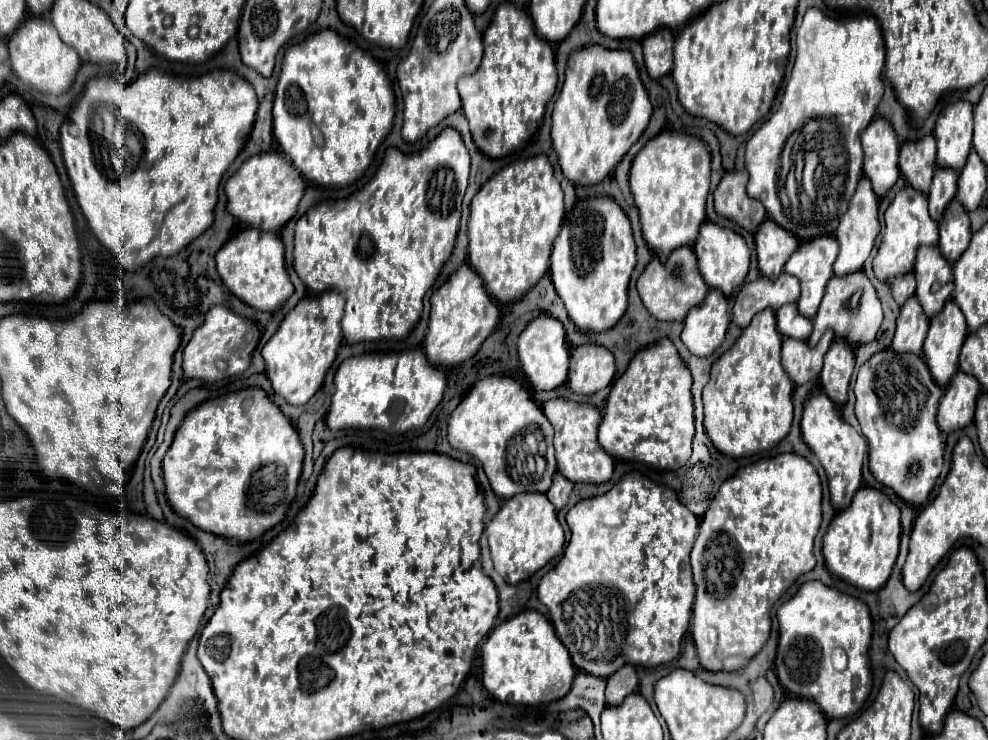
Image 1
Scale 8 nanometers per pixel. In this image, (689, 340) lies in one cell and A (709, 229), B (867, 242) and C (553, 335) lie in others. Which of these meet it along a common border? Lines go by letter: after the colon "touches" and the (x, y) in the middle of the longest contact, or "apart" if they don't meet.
A: touches (720, 291)
B: apart
C: apart

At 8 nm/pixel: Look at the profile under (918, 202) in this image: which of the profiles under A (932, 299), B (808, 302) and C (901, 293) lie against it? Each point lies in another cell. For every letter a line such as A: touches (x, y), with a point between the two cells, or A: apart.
A: touches (917, 251)
B: apart
C: touches (899, 275)

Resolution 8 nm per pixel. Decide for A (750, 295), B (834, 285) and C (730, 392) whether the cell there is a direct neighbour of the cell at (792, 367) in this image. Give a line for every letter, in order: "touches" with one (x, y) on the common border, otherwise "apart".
A: apart
B: touches (820, 338)
C: touches (782, 364)

